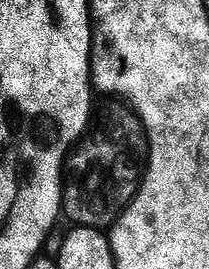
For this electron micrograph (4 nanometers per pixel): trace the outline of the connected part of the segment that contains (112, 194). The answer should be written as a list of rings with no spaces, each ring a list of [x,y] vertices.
[[[105,101],[102,107],[100,104],[95,111],[95,122],[68,156],[67,166],[63,171],[64,218],[69,218],[70,224],[93,227],[97,231],[112,228],[137,196],[137,188],[145,174],[148,154],[149,140],[145,137],[145,127],[136,111],[120,101]]]

